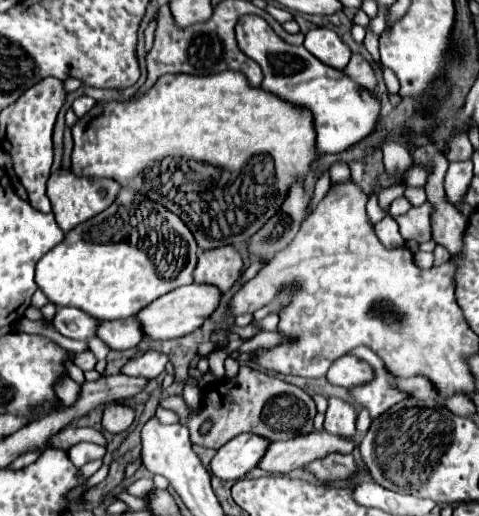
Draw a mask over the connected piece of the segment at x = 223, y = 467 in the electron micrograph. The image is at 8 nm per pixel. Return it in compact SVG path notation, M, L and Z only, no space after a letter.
M240 434L216 452L210 462L210 470L220 480L240 480L246 472L256 468L268 444L270 440L256 434Z

